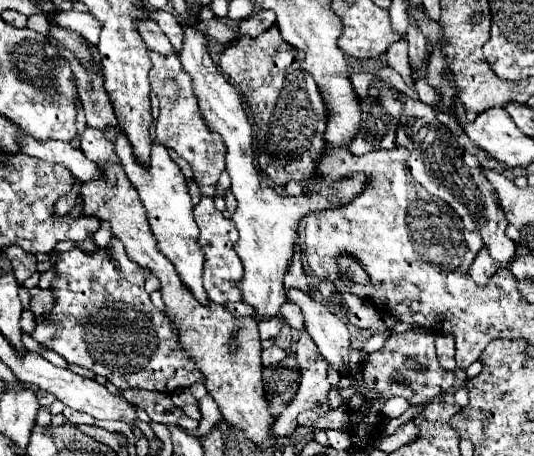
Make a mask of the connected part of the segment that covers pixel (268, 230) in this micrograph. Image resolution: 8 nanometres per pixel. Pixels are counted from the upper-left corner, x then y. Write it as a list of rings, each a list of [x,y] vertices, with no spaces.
[[[186,23],[184,27],[184,47],[180,51],[180,61],[186,73],[192,77],[194,93],[200,101],[202,117],[208,129],[220,133],[226,145],[226,171],[230,173],[232,193],[238,201],[238,209],[232,215],[232,221],[236,223],[240,235],[238,243],[234,245],[234,251],[238,253],[244,267],[244,275],[240,279],[242,301],[252,305],[256,313],[262,317],[276,317],[280,307],[286,303],[286,291],[282,283],[284,273],[288,271],[288,265],[292,263],[292,255],[296,251],[300,219],[306,217],[308,213],[322,213],[326,209],[348,205],[352,197],[360,195],[366,189],[368,177],[362,173],[348,175],[314,195],[300,197],[278,195],[254,165],[256,157],[252,145],[252,125],[246,119],[246,109],[240,99],[240,93],[216,69],[208,55],[204,35],[190,23]]]

